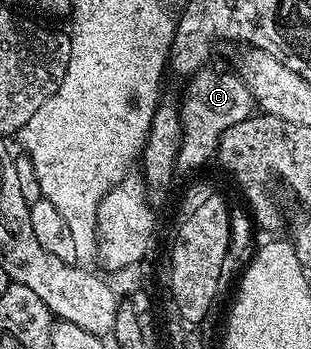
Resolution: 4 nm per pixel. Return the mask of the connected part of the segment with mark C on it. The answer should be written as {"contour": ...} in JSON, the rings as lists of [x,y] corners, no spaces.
{"contour":[[[203,67],[189,74],[186,90],[180,100],[180,120],[182,122],[182,145],[178,148],[177,168],[198,169],[206,160],[218,152],[218,143],[228,127],[236,127],[255,112],[254,97],[248,91],[237,72],[221,73],[218,69]]]}

